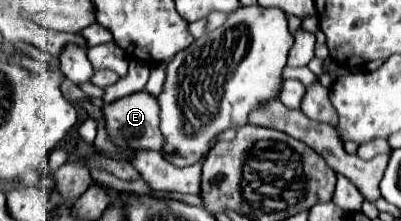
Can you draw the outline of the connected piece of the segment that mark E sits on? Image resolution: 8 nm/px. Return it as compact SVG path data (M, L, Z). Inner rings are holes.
M142 91L142 93L132 93L126 95L102 109L104 115L104 129L108 133L108 139L116 147L126 147L126 149L160 149L162 147L162 135L158 129L158 103L156 99Z

